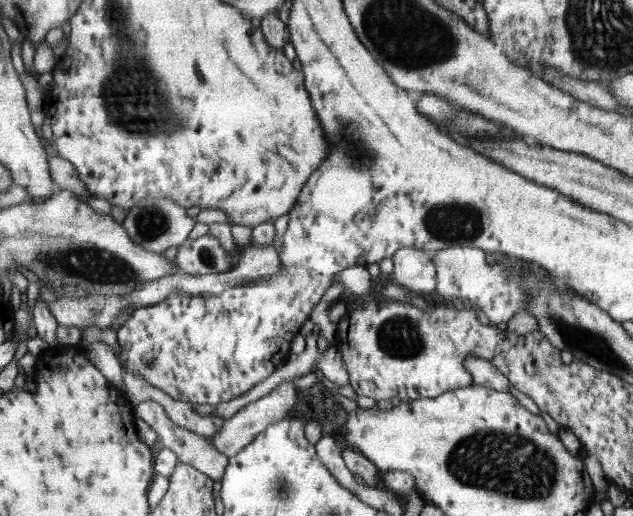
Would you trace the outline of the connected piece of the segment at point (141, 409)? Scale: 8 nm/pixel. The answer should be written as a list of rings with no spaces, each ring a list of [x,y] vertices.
[[[146,400],[134,405],[132,412],[135,419],[141,418],[143,422],[146,422],[155,430],[161,446],[172,450],[177,455],[179,462],[194,465],[196,469],[199,469],[199,472],[206,473],[213,480],[221,480],[224,477],[225,469],[228,465],[228,456],[225,456],[225,453],[219,452],[206,437],[177,426],[167,416],[161,403]]]

